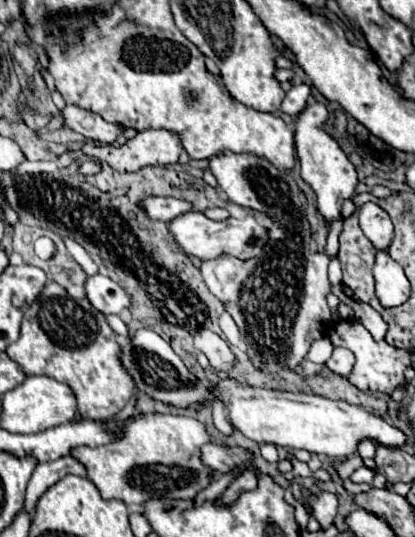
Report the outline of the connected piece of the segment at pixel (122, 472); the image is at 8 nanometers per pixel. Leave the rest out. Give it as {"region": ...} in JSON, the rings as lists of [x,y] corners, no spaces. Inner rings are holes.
{"region":[[[139,412],[123,428],[121,440],[97,448],[75,448],[73,458],[85,464],[89,480],[105,500],[117,498],[127,506],[143,506],[151,498],[193,500],[197,492],[207,488],[213,480],[213,472],[201,462],[201,446],[207,442],[209,432],[195,418]]]}

